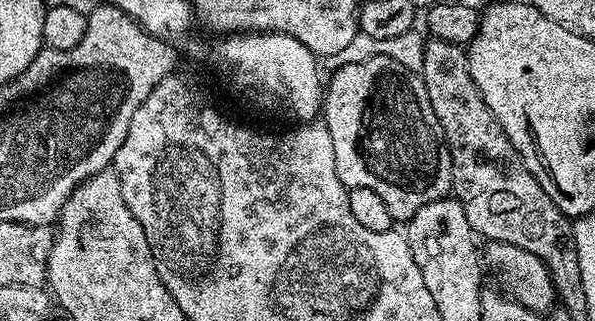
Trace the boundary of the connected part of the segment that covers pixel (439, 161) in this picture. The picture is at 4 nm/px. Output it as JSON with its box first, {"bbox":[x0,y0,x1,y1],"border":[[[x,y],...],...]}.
{"bbox":[321,55,452,224],"border":[[[373,55],[361,64],[345,64],[331,75],[323,95],[321,120],[329,128],[333,140],[333,156],[337,164],[337,176],[348,190],[369,188],[381,196],[389,216],[396,223],[406,224],[425,204],[441,200],[452,193],[451,157],[445,144],[441,124],[437,124],[437,112],[429,104],[422,77],[407,66],[389,60],[389,56]]]}

